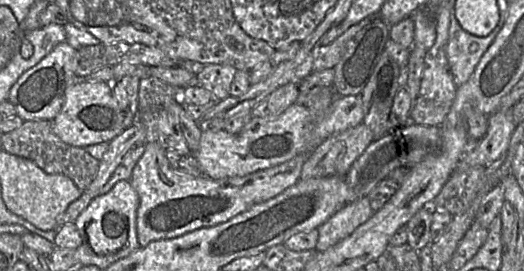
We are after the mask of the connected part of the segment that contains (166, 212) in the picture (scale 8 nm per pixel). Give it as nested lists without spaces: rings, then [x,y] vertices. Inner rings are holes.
[[[333,87],[323,88],[304,104],[311,115],[305,151],[284,163],[241,177],[213,180],[204,175],[193,177],[175,172],[160,144],[145,143],[145,152],[135,165],[129,180],[139,196],[136,228],[140,247],[156,240],[179,237],[202,227],[224,223],[294,185],[300,180],[302,167],[309,154],[319,145],[315,144],[315,128],[320,126],[336,96]]]

